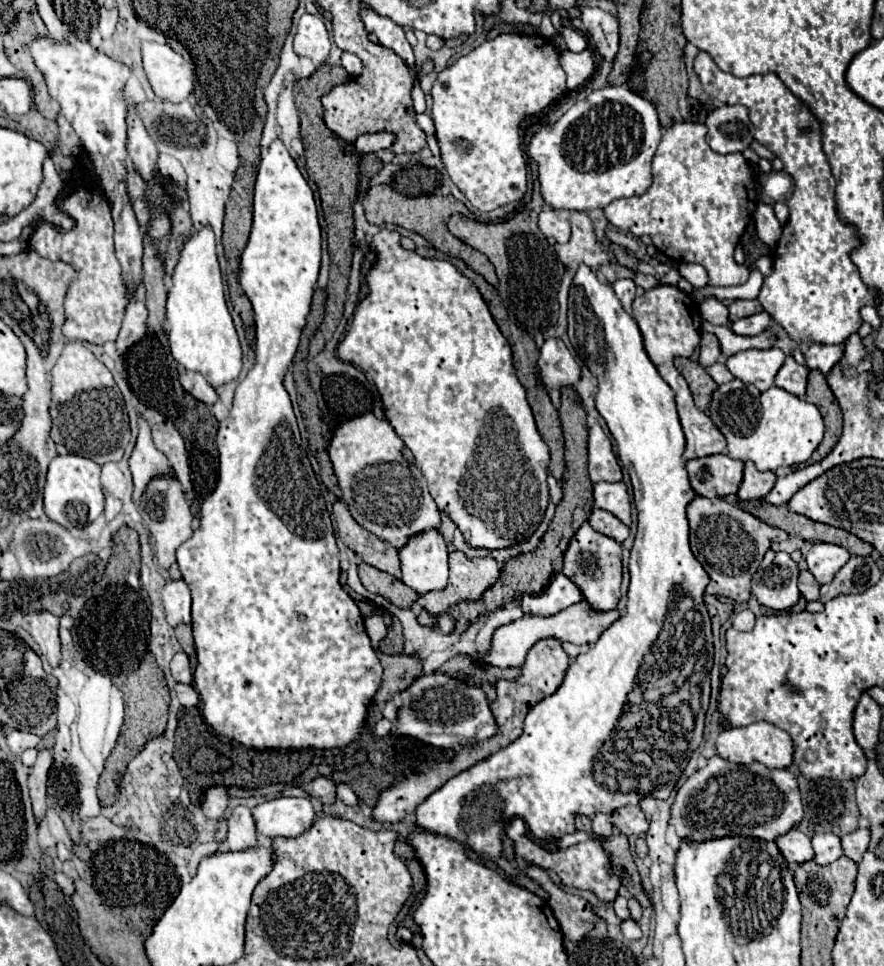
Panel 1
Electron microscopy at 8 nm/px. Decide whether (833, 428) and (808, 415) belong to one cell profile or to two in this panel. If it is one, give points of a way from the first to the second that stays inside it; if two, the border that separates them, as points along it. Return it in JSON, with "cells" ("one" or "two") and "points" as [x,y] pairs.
{"cells":"two","points":[[791,468],[810,459],[818,445],[822,442],[825,433],[824,420],[820,410],[816,405],[808,403],[804,399]]}

